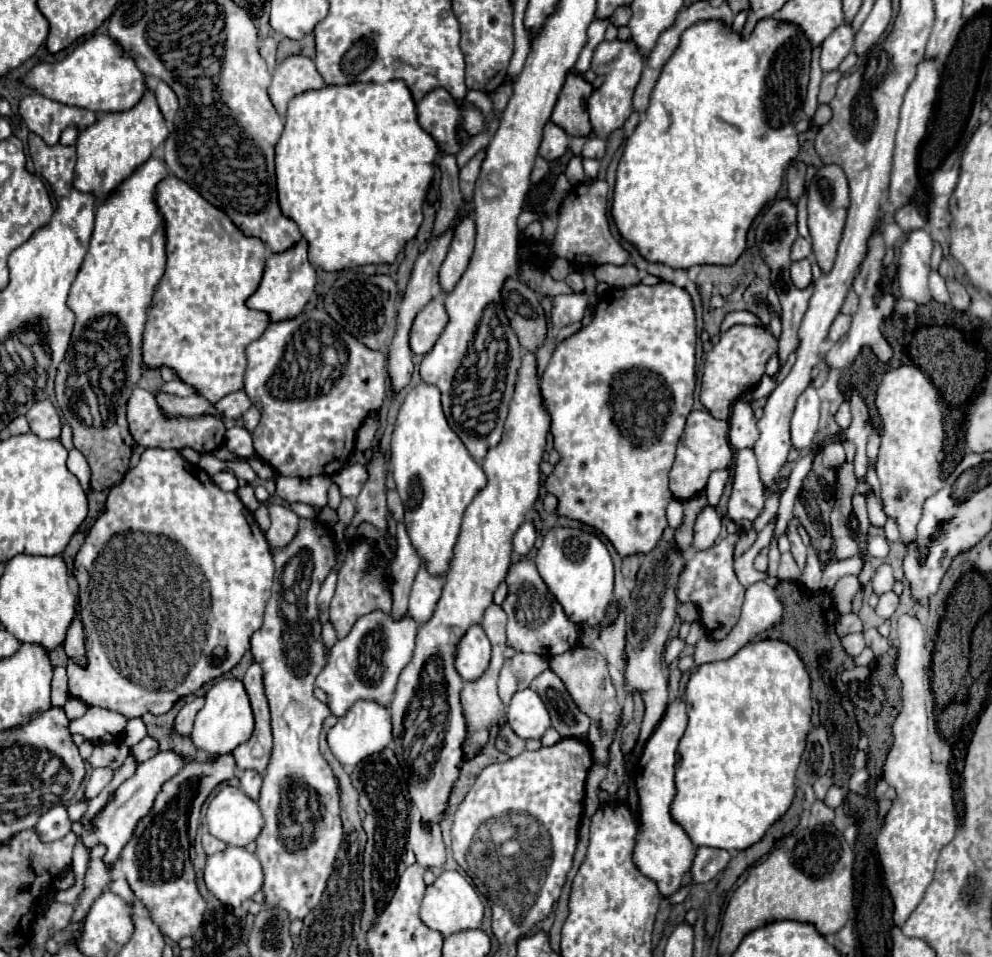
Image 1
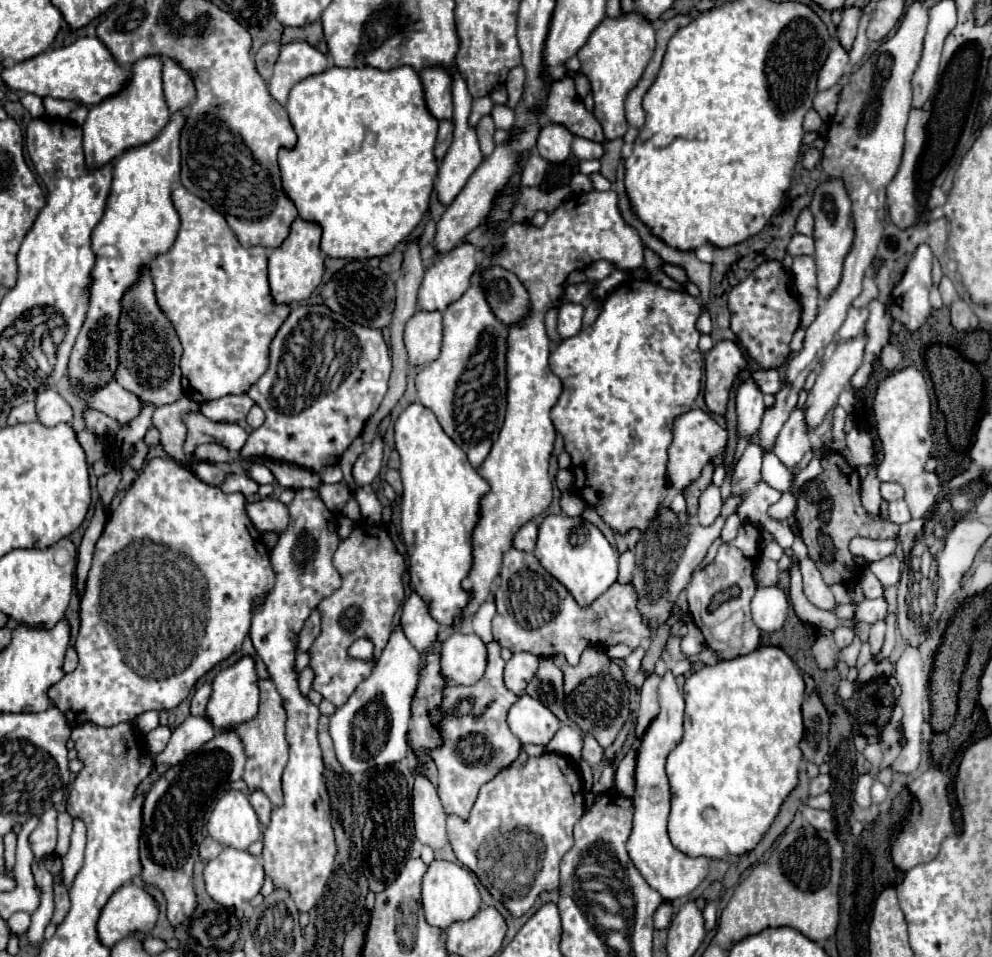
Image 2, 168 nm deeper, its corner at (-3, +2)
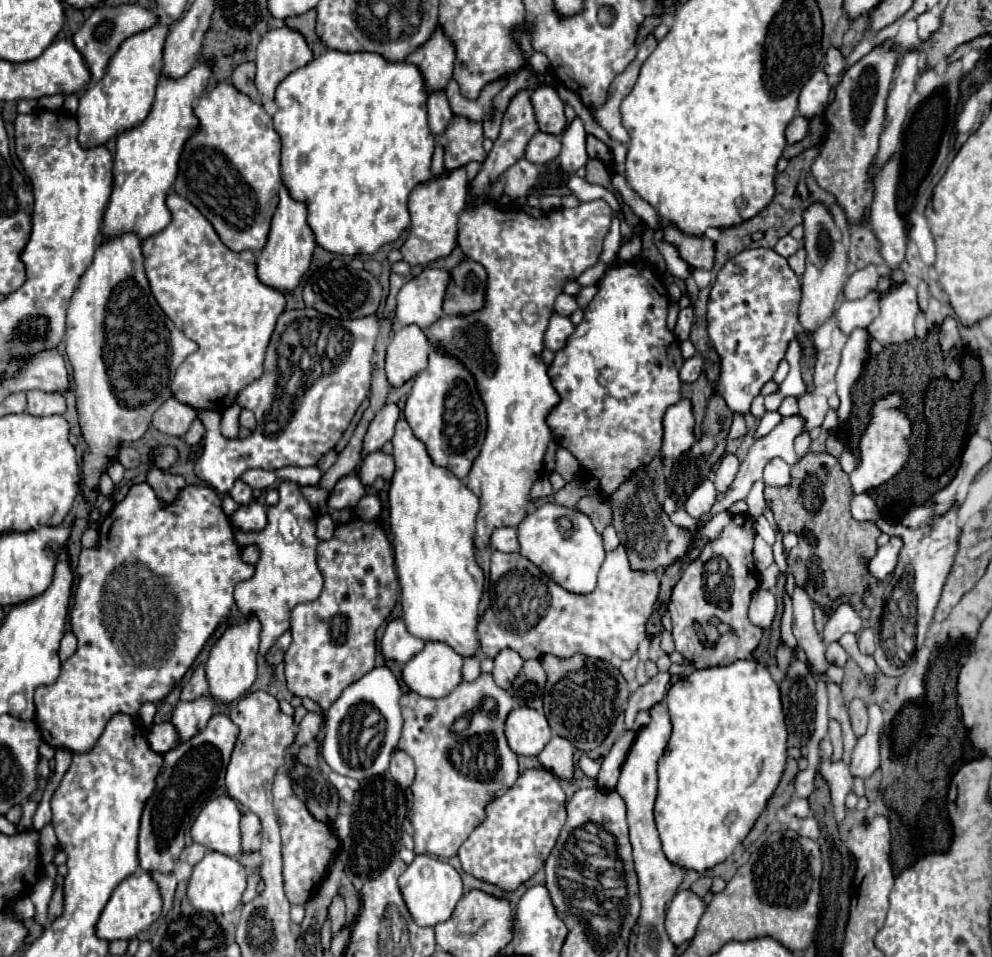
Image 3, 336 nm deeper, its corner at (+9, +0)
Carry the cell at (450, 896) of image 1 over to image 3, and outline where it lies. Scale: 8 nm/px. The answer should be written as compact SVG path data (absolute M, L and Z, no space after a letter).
M418 855L400 875L398 887L414 923L420 927L434 927L442 921L448 921L456 903L462 897L462 879L458 871L446 861L432 855Z

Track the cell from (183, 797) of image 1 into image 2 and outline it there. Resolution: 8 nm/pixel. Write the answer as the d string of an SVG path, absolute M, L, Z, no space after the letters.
M232 729L226 733L218 733L212 741L208 741L208 745L204 745L192 757L188 757L180 765L174 765L172 769L168 769L168 773L164 773L164 777L160 777L160 781L156 781L156 785L152 785L152 789L144 797L142 833L140 833L140 865L142 865L140 877L146 885L152 885L164 893L166 917L174 927L178 927L182 921L190 919L198 905L194 887L190 883L192 867L194 867L194 861L190 859L190 855L194 853L196 839L202 833L204 801L210 801L214 797L214 793L220 789L220 785L224 791L230 783L238 781L242 777L242 769L244 769L244 747L242 747L242 741L236 737L236 731Z

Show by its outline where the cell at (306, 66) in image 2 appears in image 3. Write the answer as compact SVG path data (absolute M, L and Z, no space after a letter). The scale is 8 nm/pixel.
M290 27L266 31L256 49L256 89L260 93L260 103L274 101L274 91L284 79L284 75L290 75L292 71L296 71L296 67L304 67L304 63L308 61L312 61L312 51L298 31Z

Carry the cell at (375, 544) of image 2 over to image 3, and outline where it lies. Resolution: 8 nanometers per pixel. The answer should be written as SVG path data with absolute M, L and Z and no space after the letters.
M354 519L338 525L334 537L316 547L324 589L318 599L292 609L292 643L284 655L288 689L328 711L340 693L374 669L376 631L398 601L394 555L384 529L376 521Z

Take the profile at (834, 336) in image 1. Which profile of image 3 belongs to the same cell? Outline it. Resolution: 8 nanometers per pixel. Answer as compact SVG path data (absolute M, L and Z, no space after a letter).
M868 293L864 299L856 299L856 301L844 301L838 309L836 309L836 323L838 327L850 335L854 329L858 327L868 327L868 323L872 323L872 319L876 319L878 315L878 293Z

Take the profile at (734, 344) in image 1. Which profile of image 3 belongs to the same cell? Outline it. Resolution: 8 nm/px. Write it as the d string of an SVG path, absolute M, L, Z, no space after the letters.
M700 355L684 361L682 369L680 369L680 381L684 383L692 383L698 379L698 375L702 373L702 367L704 367L704 359Z

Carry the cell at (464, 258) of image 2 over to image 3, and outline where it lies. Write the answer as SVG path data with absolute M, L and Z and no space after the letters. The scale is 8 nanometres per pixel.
M424 269L412 277L396 297L396 321L400 325L418 325L420 329L436 323L442 317L448 275L448 271Z

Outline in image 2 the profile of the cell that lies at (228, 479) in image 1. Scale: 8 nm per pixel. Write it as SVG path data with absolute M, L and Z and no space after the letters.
M228 473L224 483L220 485L220 489L224 493L234 493L234 491L240 491L242 495L250 497L258 491L258 483L252 481L248 475L234 475L234 473Z

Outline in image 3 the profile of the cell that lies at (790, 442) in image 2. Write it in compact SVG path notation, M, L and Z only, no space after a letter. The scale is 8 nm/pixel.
M772 459L772 463L768 463L764 467L762 481L764 481L764 485L770 485L770 487L788 487L790 465L784 463L782 459Z

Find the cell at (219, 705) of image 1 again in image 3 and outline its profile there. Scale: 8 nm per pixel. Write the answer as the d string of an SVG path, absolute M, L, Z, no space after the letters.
M248 615L246 619L230 625L224 635L214 643L210 657L206 661L206 677L210 683L210 695L220 703L230 703L240 699L256 679L256 659L260 649L260 621L256 615Z

